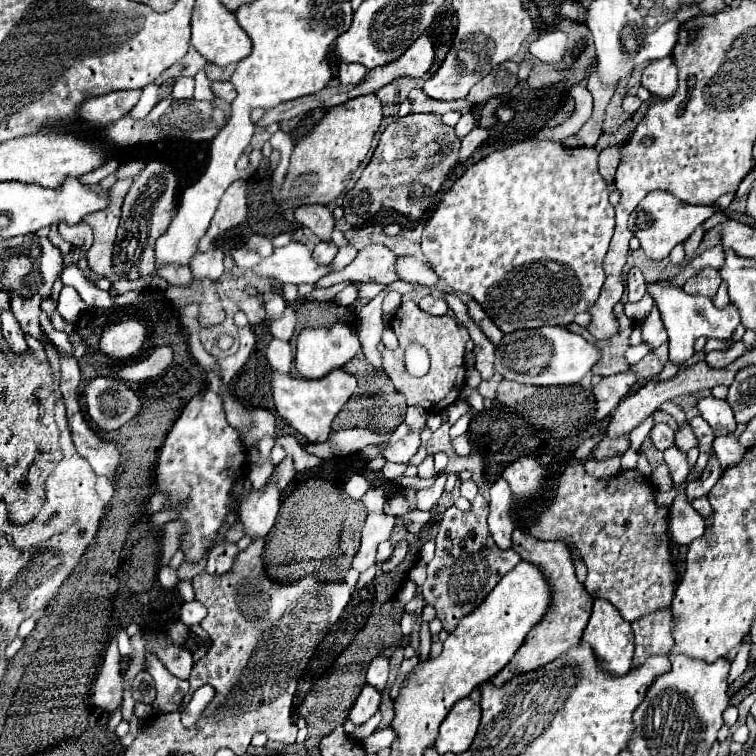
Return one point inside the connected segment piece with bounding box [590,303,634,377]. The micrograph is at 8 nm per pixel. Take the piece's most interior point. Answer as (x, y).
(612, 361)

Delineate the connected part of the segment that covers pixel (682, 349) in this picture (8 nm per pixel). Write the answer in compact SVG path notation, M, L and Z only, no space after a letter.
M648 285L648 293L654 297L660 313L662 313L666 331L668 331L670 361L676 365L682 365L682 367L686 367L690 363L690 359L694 357L694 341L698 337L728 339L740 323L740 315L734 305L728 305L726 309L716 309L710 299L692 297L692 295L684 293L680 287Z

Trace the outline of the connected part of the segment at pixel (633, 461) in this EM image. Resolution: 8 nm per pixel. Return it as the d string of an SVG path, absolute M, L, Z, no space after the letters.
M628 449L621 458L621 470L637 469L638 454L632 449Z

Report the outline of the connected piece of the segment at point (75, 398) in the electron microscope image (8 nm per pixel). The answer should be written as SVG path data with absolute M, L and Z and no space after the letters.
M54 347L60 355L60 393L66 403L66 409L80 409L80 369L74 357L68 357L58 347Z

